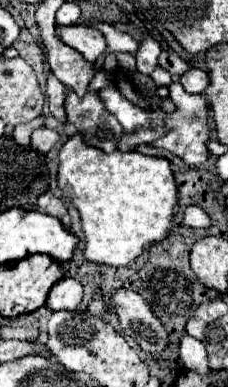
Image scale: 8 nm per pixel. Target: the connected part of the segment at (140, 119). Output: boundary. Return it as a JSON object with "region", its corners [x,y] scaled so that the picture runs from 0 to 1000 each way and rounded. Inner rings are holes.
{"region":[[[461,225],[434,235],[434,245],[461,261],[469,287],[487,287],[513,302],[513,313],[557,344],[592,344],[662,318],[662,287],[636,287],[610,271],[548,256],[513,225]]]}

